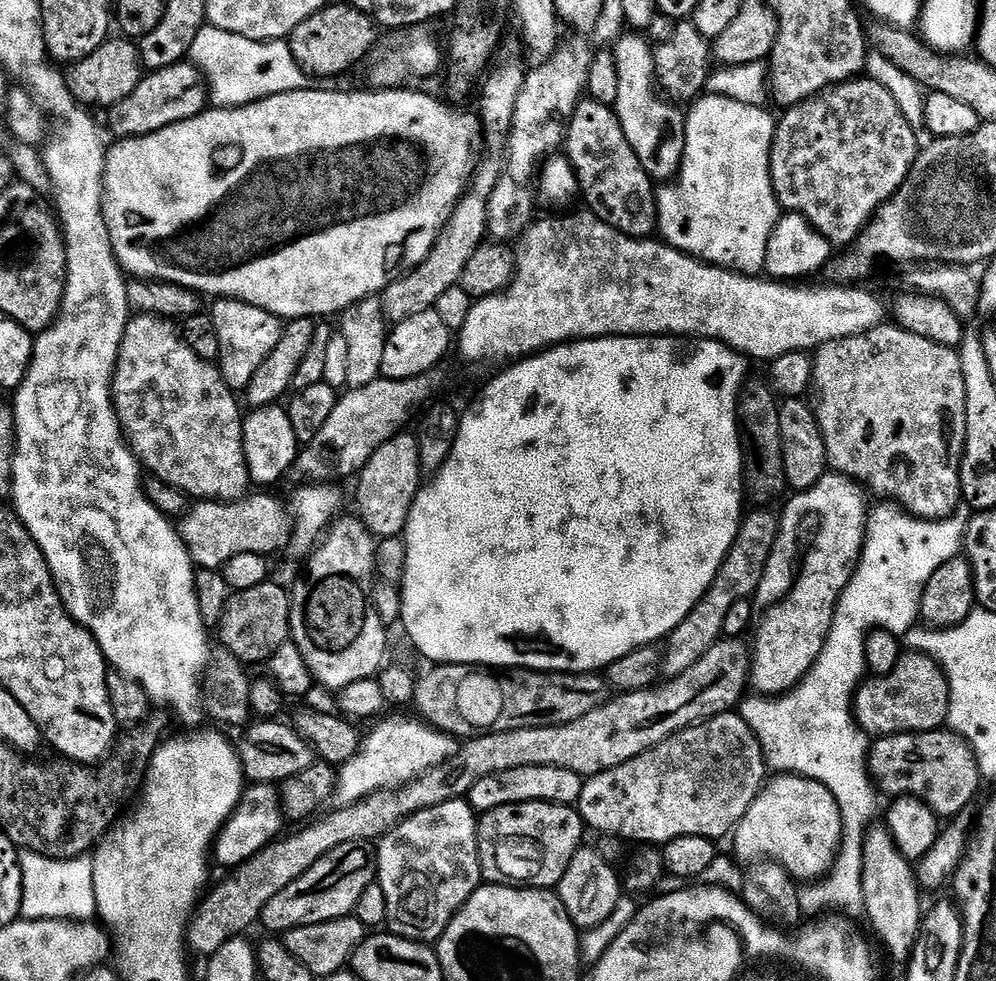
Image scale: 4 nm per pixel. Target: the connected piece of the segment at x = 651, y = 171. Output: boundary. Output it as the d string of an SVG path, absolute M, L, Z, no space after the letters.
M634 34L630 38L624 36L616 44L616 104L614 111L620 119L622 130L626 134L628 144L633 147L634 154L641 160L646 174L653 181L668 180L677 175L680 163L684 161L684 121L683 111L675 108L675 103L667 104L660 100L658 89L658 73L653 45L643 40L643 35Z

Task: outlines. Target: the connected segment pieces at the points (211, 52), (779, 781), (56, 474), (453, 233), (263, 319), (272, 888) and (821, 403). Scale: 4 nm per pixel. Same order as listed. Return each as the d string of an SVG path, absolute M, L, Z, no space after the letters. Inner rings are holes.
M206 26L198 30L198 38L194 38L194 46L190 53L191 63L203 73L210 100L218 108L241 108L243 104L253 104L274 94L296 92L299 88L309 87L310 77L294 62L294 54L284 40L251 40L238 34L230 34L226 30Z
M776 774L760 789L734 829L737 861L767 858L787 869L797 881L823 877L833 867L841 847L842 807L834 794L818 781L791 774Z
M108 225L102 228L69 228L62 230L68 245L68 285L64 291L64 307L52 327L39 333L34 340L32 365L28 368L19 388L15 389L16 401L11 401L10 407L14 417L14 451L12 454L12 491L10 504L22 523L28 528L28 533L38 542L48 559L48 569L52 571L52 579L60 589L60 599L64 601L76 622L91 632L98 646L104 651L104 659L111 667L116 668L126 678L143 686L153 705L165 704L173 708L180 715L184 724L200 724L206 720L206 704L202 699L202 685L206 680L206 671L210 666L210 647L208 648L208 632L204 629L204 612L200 609L200 596L196 593L196 575L198 569L192 562L184 540L180 537L177 525L171 524L160 513L160 508L140 489L140 472L142 465L136 459L136 453L131 447L125 446L126 437L120 426L120 419L116 416L116 405L112 403L112 376L116 373L116 359L120 356L120 343L124 340L124 331L128 328L130 309L128 306L128 285L125 273L116 256L112 252L112 239L108 233ZM76 528L84 535L84 544L88 548L100 547L100 560L96 556L83 556L72 549L75 542Z
M484 164L480 170L478 168L470 180L472 189L464 197L459 197L456 209L439 233L440 241L433 246L432 253L409 276L404 276L397 284L395 281L391 285L387 293L388 298L386 296L386 313L387 319L393 325L401 324L406 318L419 312L435 309L442 294L459 283L466 262L470 262L473 254L485 243L488 227L488 199L496 189L500 177L501 173L496 172L492 164Z
M220 298L213 304L216 305L212 308L212 324L216 327L214 335L220 347L218 367L229 388L240 394L247 389L254 374L258 374L258 368L262 366L262 362L270 358L274 346L278 346L285 325L281 317L241 300Z
M406 782L399 785L398 790L375 791L367 800L341 807L341 812L326 817L321 824L316 824L313 828L290 837L289 840L284 838L273 843L267 850L243 865L244 874L225 890L224 897L214 897L201 916L191 921L191 947L207 954L216 953L229 939L243 933L243 928L250 927L252 923L255 925L266 902L270 902L274 894L278 894L287 884L293 884L302 873L310 870L314 862L318 862L330 850L343 844L379 841L398 825L398 818L405 814L404 808L410 808L410 786Z
M874 327L857 336L826 342L820 348L815 349L814 355L811 357L810 405L825 442L827 467L833 473L849 476L851 480L859 482L871 495L873 492L876 496L885 496L886 499L890 500L888 502L895 502L902 506L903 511L915 516L918 520L944 520L957 511L956 503L961 503L962 500L960 466L965 459L964 443L967 442L968 436L970 437L970 417L968 414L968 399L966 398L966 382L964 381L962 362L960 361L961 353L955 347L946 344L935 344L932 340L927 340L925 336L910 334L905 328L891 327Z

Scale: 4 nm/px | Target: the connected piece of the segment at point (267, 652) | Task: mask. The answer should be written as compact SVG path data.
M273 582L254 586L254 590L248 590L248 596L240 594L240 604L236 604L232 612L222 612L224 629L220 636L224 639L221 640L223 647L229 648L246 666L267 665L279 647L290 640L294 619L288 595L289 589Z

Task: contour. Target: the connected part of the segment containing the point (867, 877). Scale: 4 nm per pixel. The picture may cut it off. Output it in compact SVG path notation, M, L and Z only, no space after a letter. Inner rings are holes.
M887 823L876 824L862 840L864 850L864 869L862 888L865 891L864 912L872 923L872 928L884 939L884 944L901 962L909 959L922 932L922 911L920 895L922 889L917 873L911 863L905 862L904 855L898 850L894 838L888 833Z

